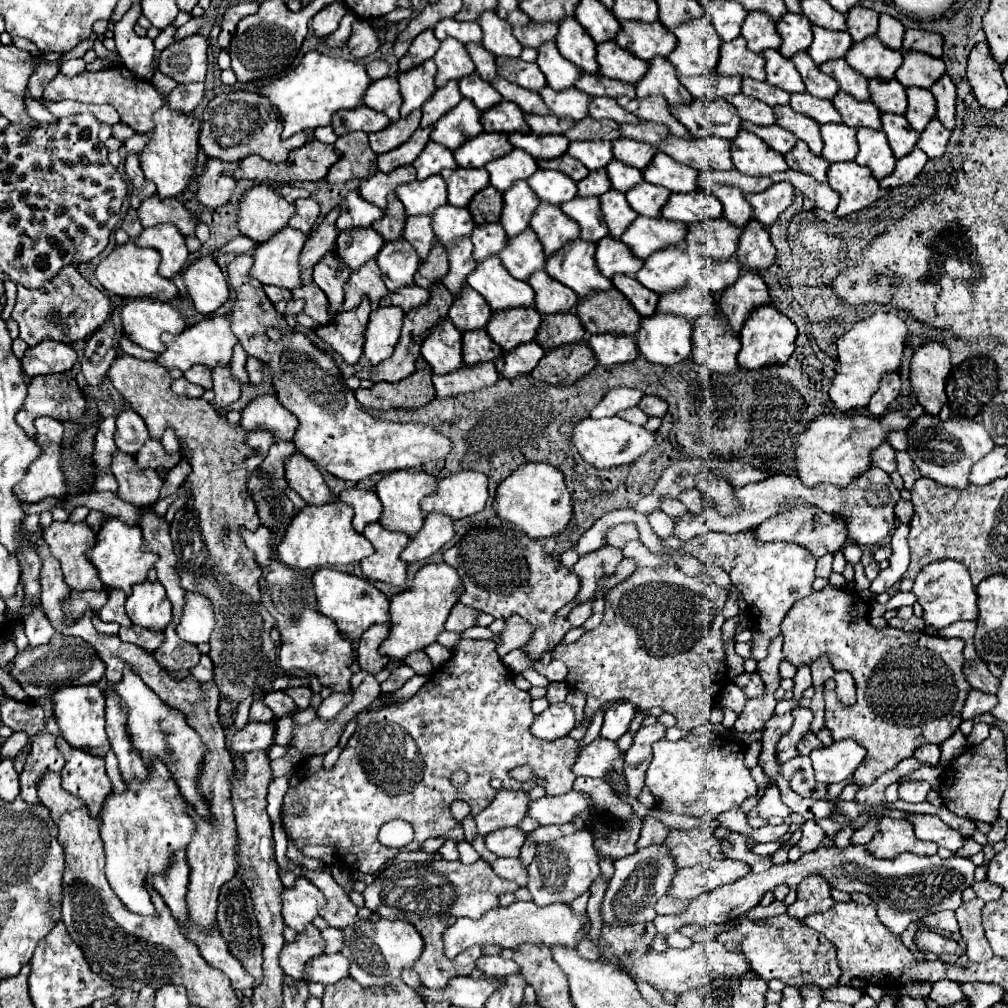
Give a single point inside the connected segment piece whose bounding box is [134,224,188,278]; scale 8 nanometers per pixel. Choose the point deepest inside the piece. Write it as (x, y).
(165, 238)

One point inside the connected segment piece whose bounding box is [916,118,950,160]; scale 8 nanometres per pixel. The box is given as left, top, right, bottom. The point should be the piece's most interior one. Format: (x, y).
(933, 140)

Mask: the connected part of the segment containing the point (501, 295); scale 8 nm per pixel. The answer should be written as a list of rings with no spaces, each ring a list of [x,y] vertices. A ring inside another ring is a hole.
[[[488,256],[468,274],[468,284],[480,292],[492,310],[534,306],[534,292],[528,282],[516,280],[500,264],[498,256]]]

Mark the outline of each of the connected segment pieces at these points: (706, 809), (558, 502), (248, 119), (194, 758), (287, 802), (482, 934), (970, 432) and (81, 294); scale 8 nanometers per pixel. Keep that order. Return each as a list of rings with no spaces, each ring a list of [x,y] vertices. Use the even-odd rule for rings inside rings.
[[[686,736],[682,740],[654,742],[652,762],[646,770],[646,786],[656,798],[656,806],[666,812],[716,818],[730,808],[738,808],[748,796],[758,792],[750,770],[744,766],[744,744],[732,738],[712,740],[712,736]]]
[[[528,462],[518,466],[500,486],[494,498],[494,508],[500,518],[516,524],[530,538],[556,536],[572,518],[572,500],[564,484],[564,474],[544,462]]]
[[[246,90],[224,92],[214,96],[204,108],[200,148],[208,158],[216,158],[222,162],[238,162],[242,160],[242,156],[250,154],[258,154],[270,162],[284,162],[290,150],[306,144],[306,134],[298,132],[288,140],[282,140],[280,134],[282,134],[282,124],[276,112],[272,112],[268,100],[264,100],[264,96]]]
[[[124,672],[124,678],[118,684],[108,684],[102,680],[102,686],[112,686],[114,692],[122,698],[124,708],[128,710],[128,730],[132,736],[134,746],[142,752],[142,758],[146,762],[146,766],[150,764],[152,756],[158,756],[160,760],[166,762],[166,766],[170,768],[170,772],[174,774],[174,780],[178,782],[178,788],[182,792],[182,796],[186,800],[190,800],[194,804],[194,808],[204,816],[204,818],[212,818],[210,808],[204,800],[198,798],[196,792],[196,780],[198,780],[198,772],[200,772],[200,764],[206,756],[206,746],[202,744],[200,736],[186,724],[184,716],[180,712],[176,712],[174,708],[168,708],[142,680],[140,676],[136,676],[134,672]]]
[[[460,640],[454,648],[450,648],[450,652],[452,652],[452,658],[446,660],[446,662],[436,670],[436,674],[434,674],[410,700],[400,702],[400,704],[394,704],[394,706],[378,706],[378,708],[370,708],[368,712],[360,712],[358,718],[356,718],[358,726],[356,726],[354,734],[350,736],[348,746],[346,746],[344,752],[340,754],[336,766],[334,766],[332,770],[318,770],[312,778],[304,778],[296,788],[290,788],[290,790],[288,790],[288,794],[284,796],[284,824],[286,824],[286,830],[290,832],[290,836],[294,838],[294,842],[296,842],[298,848],[302,848],[302,844],[336,846],[336,852],[338,852],[340,860],[344,862],[344,866],[348,866],[348,868],[352,868],[352,870],[360,870],[360,872],[364,872],[364,874],[374,874],[382,864],[386,864],[386,862],[388,862],[390,858],[394,858],[396,854],[400,854],[400,852],[416,852],[416,850],[420,850],[422,842],[426,842],[428,838],[446,836],[446,834],[454,828],[454,824],[456,824],[456,820],[454,820],[454,816],[452,816],[452,812],[450,812],[450,806],[452,806],[454,800],[462,800],[462,802],[470,804],[470,806],[472,806],[472,816],[476,816],[476,814],[480,814],[480,812],[494,800],[494,796],[496,796],[498,790],[502,790],[502,788],[504,788],[504,790],[530,792],[530,790],[536,786],[536,780],[530,780],[530,782],[520,784],[520,782],[516,782],[516,780],[512,780],[512,778],[508,776],[508,772],[510,772],[512,768],[516,768],[516,766],[522,766],[522,764],[532,766],[534,776],[544,780],[544,790],[546,790],[548,796],[560,796],[560,794],[566,794],[566,792],[572,790],[572,784],[574,784],[576,776],[572,776],[572,770],[570,770],[570,768],[572,768],[572,760],[576,760],[578,742],[572,740],[570,736],[558,738],[558,740],[552,740],[552,742],[546,742],[546,740],[540,740],[540,738],[532,736],[530,726],[532,726],[532,722],[534,722],[534,718],[536,718],[536,716],[532,714],[532,710],[530,710],[532,698],[530,698],[528,692],[518,690],[518,688],[514,686],[512,672],[502,664],[500,656],[498,656],[496,650],[494,650],[494,642],[492,642],[492,640]],[[456,770],[466,770],[466,772],[468,772],[468,782],[466,782],[464,786],[460,786],[460,788],[454,788],[454,786],[450,784],[450,774],[456,772]],[[296,804],[302,804],[302,806],[304,806],[304,814],[302,814],[302,816],[296,816],[296,814],[294,814],[294,806],[296,806]],[[396,818],[406,820],[406,822],[410,822],[410,824],[414,826],[414,842],[408,844],[408,846],[404,846],[404,848],[398,848],[398,850],[386,848],[386,846],[382,846],[382,844],[378,842],[378,830],[380,830],[380,826],[382,826],[384,822],[390,822],[390,820],[396,820]]]
[[[514,902],[506,908],[498,906],[494,910],[488,910],[482,918],[473,920],[468,917],[461,917],[452,926],[444,930],[444,954],[448,958],[458,956],[462,950],[478,944],[496,944],[502,948],[516,948],[522,942],[532,942],[532,944],[562,944],[562,946],[578,946],[578,942],[584,938],[582,924],[586,916],[576,916],[572,914],[570,906],[566,904],[550,904],[550,906],[536,906],[532,902]]]
[[[924,412],[908,426],[906,436],[908,436],[908,454],[912,462],[918,466],[920,474],[924,478],[936,480],[938,484],[954,488],[966,488],[972,464],[984,458],[994,448],[994,442],[984,430],[984,426],[964,416],[956,416],[942,422],[938,416]]]
[[[76,266],[62,268],[52,280],[46,280],[40,288],[24,288],[18,286],[16,306],[12,310],[12,318],[16,318],[20,326],[20,338],[26,340],[28,346],[36,346],[42,340],[56,340],[56,342],[76,342],[84,340],[96,328],[100,328],[112,314],[110,298],[94,288],[78,270]]]

